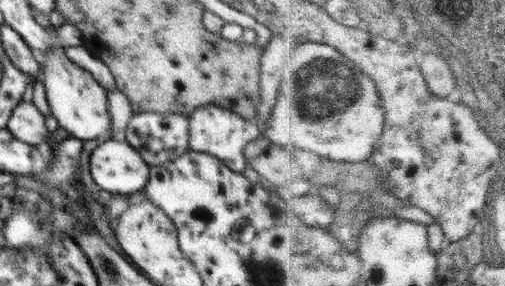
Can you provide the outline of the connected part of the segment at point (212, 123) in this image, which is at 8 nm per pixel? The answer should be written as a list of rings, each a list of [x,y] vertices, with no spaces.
[[[208,104],[195,109],[189,115],[189,149],[207,153],[223,161],[232,171],[251,173],[251,165],[245,157],[245,147],[262,133],[256,121],[246,119],[229,109],[220,109],[214,104]]]

